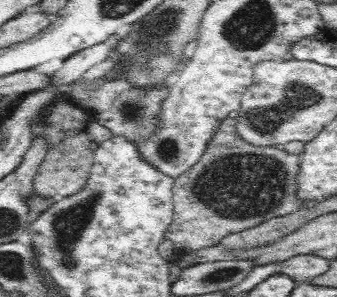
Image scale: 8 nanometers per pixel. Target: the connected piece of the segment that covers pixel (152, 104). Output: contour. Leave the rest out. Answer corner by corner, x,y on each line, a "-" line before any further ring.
132,87
122,91
110,110
99,114
96,120
109,128
113,135
121,134
133,143
138,142
156,128
154,119
158,116
165,95
166,90
158,87
154,87
151,91

